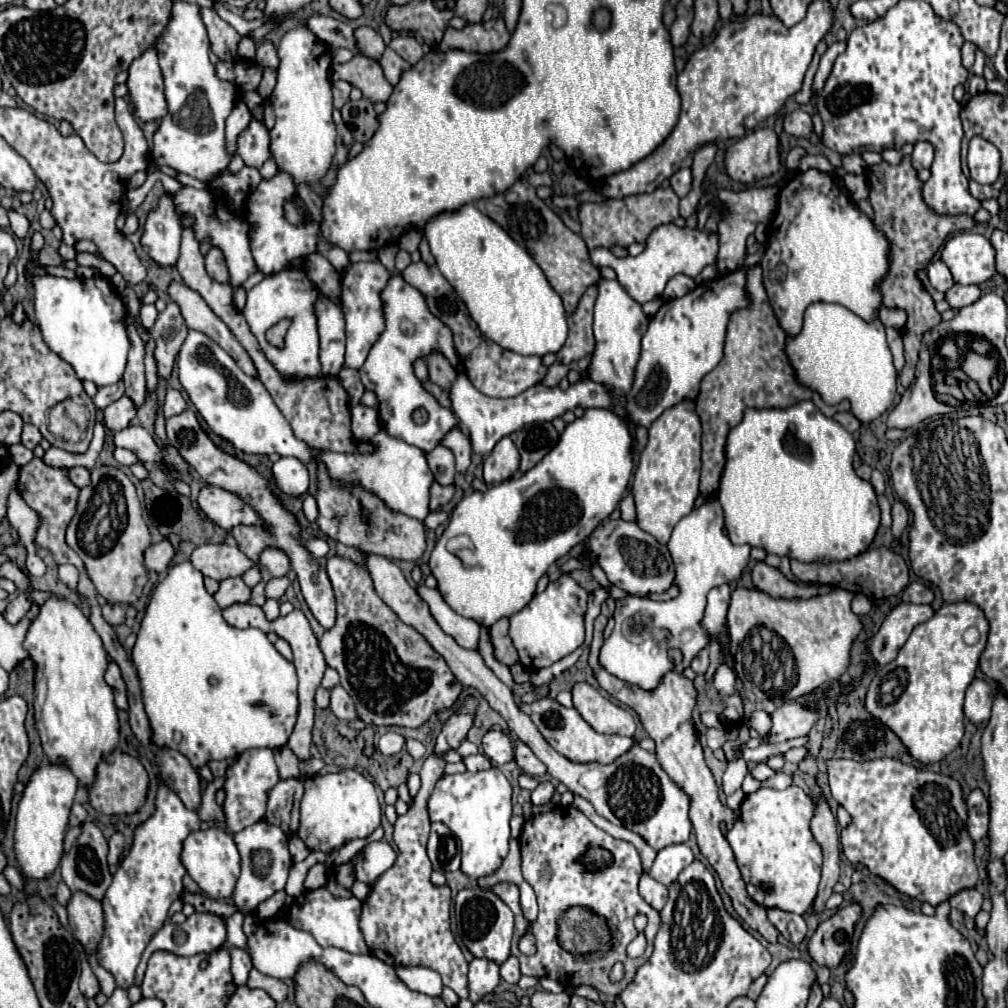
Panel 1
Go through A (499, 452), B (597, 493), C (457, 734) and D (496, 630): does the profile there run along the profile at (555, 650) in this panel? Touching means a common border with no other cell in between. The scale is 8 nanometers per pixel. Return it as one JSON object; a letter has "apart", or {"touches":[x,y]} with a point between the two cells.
{"A":"apart","B":{"touches":[523,607]},"C":"apart","D":{"touches":[512,640]}}

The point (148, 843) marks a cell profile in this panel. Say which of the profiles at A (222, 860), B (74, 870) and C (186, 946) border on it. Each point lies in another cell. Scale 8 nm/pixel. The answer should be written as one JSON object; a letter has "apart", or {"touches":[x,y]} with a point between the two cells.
{"A":{"touches":[182,848]},"B":{"touches":[108,888]},"C":{"touches":[142,954]}}

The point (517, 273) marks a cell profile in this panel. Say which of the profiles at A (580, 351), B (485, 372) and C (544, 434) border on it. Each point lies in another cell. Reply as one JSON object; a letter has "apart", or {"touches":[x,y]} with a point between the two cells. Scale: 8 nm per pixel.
{"A":{"touches":[567,334]},"B":{"touches":[476,323]},"C":"apart"}

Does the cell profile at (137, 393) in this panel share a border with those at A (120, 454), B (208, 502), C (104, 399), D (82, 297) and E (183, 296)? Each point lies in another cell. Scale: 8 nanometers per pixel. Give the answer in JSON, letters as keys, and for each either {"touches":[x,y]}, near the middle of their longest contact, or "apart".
{"A":"apart","B":"apart","C":{"touches":[124,386]},"D":{"touches":[128,350]},"E":"apart"}

